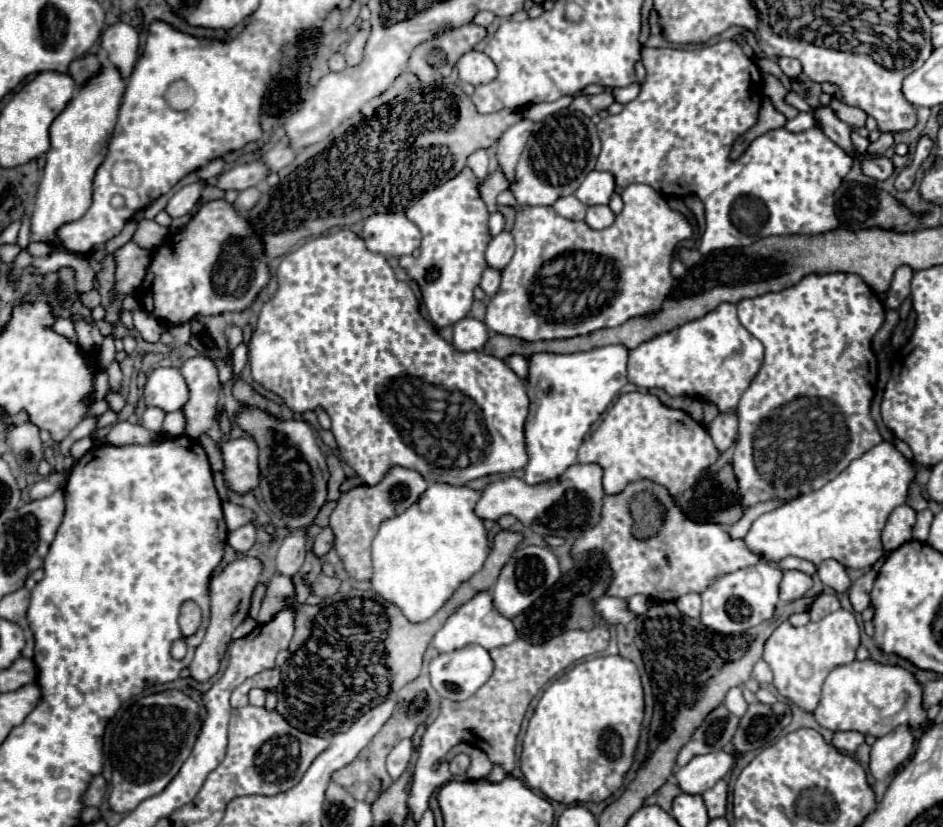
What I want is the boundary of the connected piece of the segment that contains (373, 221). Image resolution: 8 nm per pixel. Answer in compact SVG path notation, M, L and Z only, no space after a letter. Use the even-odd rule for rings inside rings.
M375 213L365 219L363 235L373 253L403 257L419 247L419 227L405 213Z

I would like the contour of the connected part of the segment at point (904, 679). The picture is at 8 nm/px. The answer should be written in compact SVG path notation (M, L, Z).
M867 659L837 667L827 675L823 683L821 703L813 715L819 725L831 731L859 731L863 735L883 737L899 725L917 729L927 715L927 711L921 707L921 701L921 685L909 671Z

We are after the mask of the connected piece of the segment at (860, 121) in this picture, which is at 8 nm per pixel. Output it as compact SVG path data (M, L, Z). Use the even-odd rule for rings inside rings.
M833 99L831 101L831 109L835 111L835 115L845 121L847 125L853 125L853 127L863 127L865 125L865 119L867 119L867 113L863 109L857 109L857 107L847 107L845 103Z

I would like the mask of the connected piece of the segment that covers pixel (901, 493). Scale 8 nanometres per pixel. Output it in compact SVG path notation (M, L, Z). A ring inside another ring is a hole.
M881 441L859 459L853 459L847 469L821 489L799 495L799 499L755 519L745 543L761 553L767 563L779 563L783 557L793 555L811 561L815 567L827 559L835 559L849 569L873 567L885 553L881 545L885 521L895 507L907 501L915 477L917 463L901 455L893 443Z

